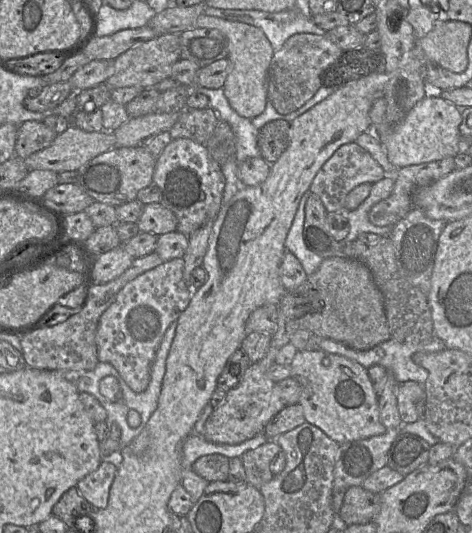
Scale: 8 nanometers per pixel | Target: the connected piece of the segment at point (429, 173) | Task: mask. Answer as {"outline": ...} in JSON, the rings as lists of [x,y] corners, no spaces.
{"outline":[[[452,156],[398,169],[392,193],[371,208],[369,221],[378,227],[395,226],[414,207],[413,195],[419,188],[436,182],[454,169]]]}

